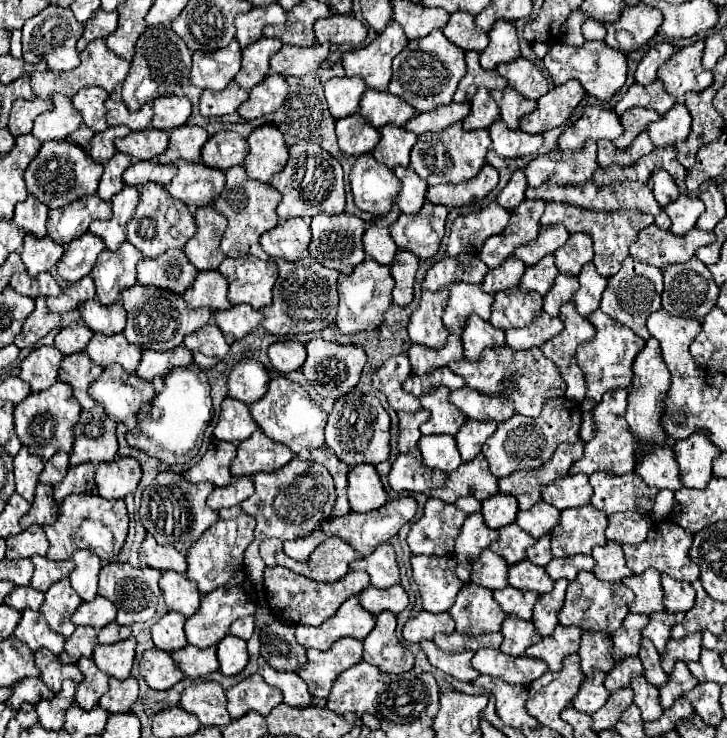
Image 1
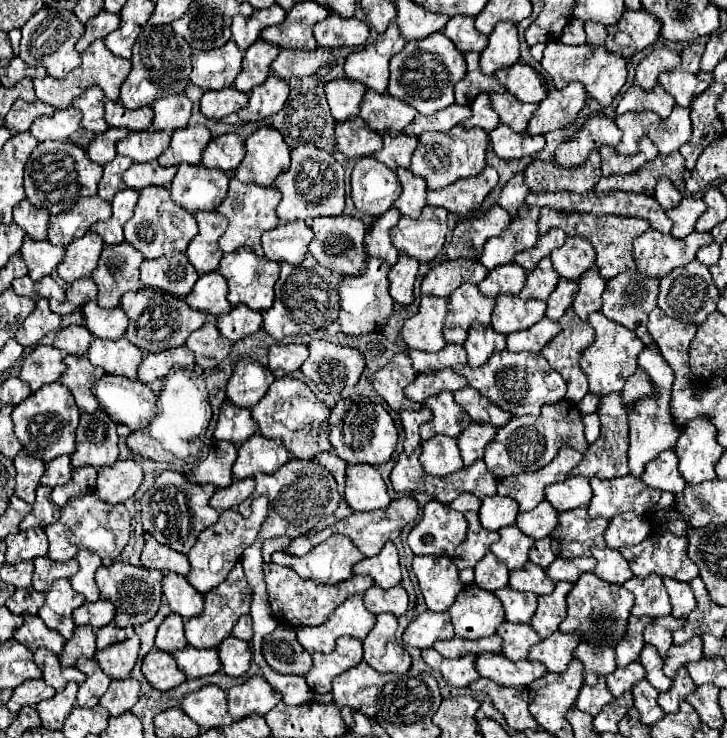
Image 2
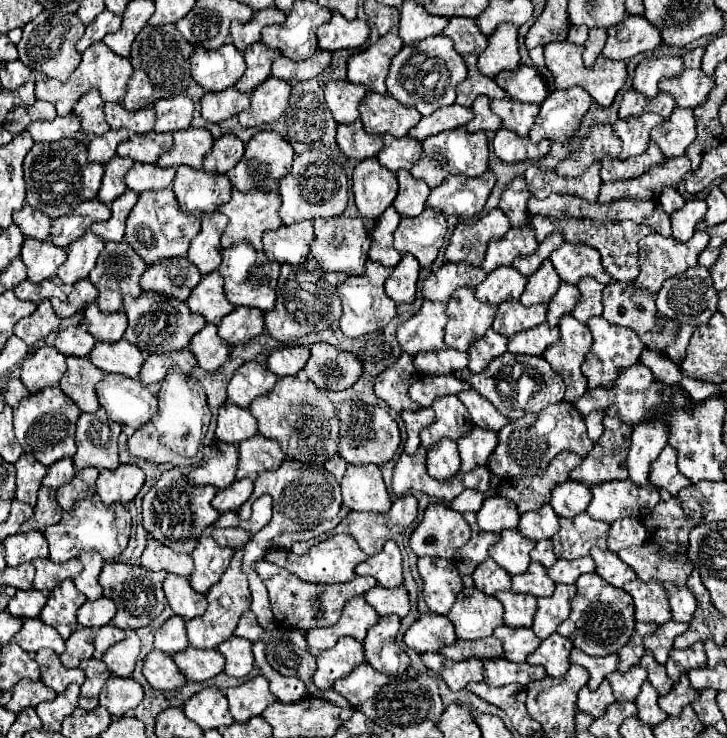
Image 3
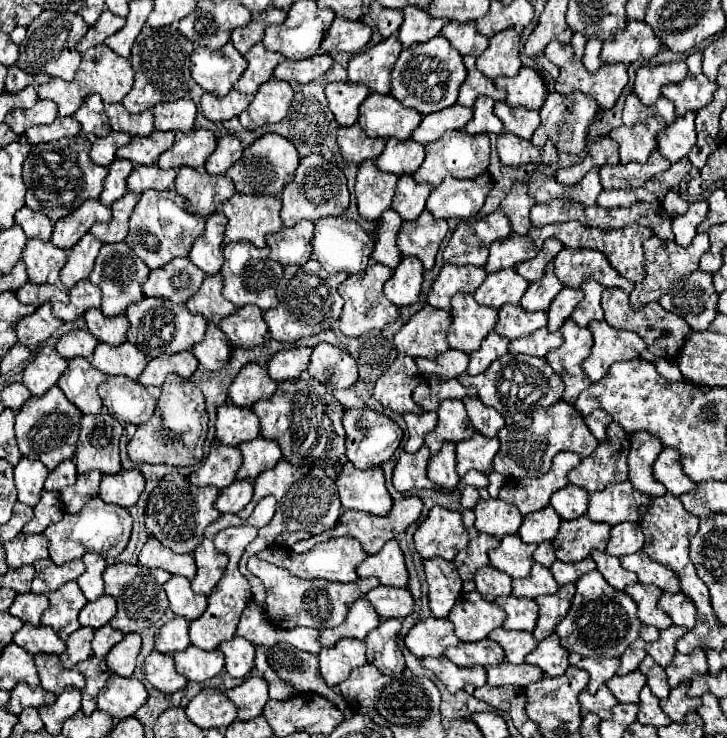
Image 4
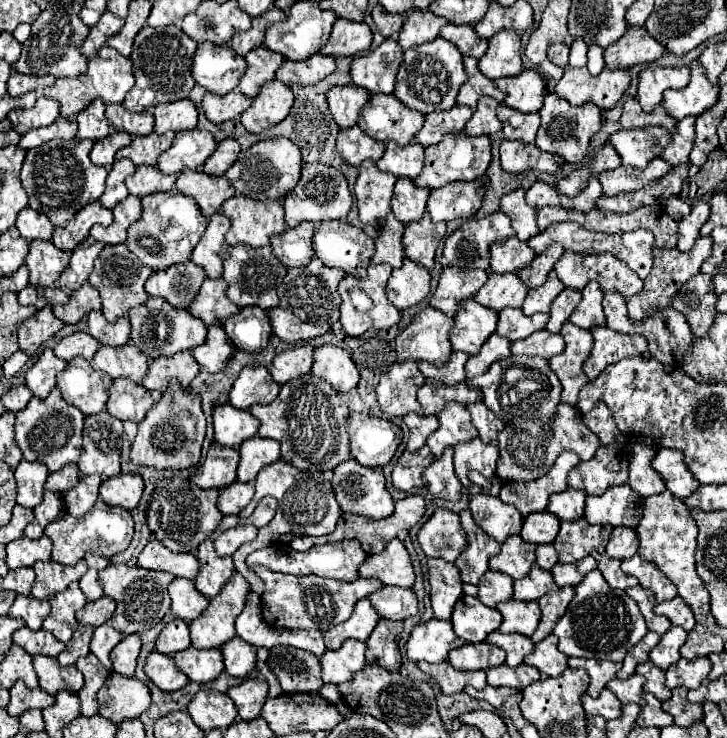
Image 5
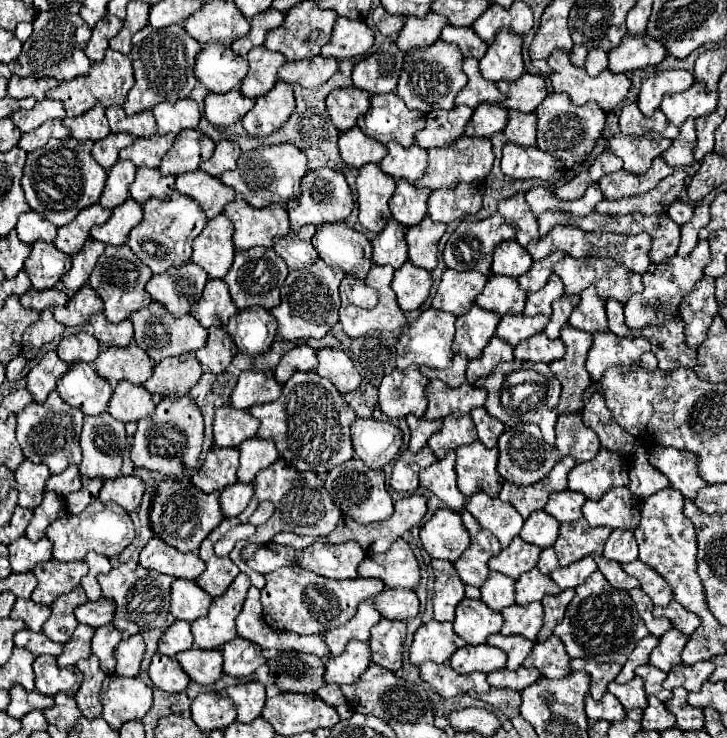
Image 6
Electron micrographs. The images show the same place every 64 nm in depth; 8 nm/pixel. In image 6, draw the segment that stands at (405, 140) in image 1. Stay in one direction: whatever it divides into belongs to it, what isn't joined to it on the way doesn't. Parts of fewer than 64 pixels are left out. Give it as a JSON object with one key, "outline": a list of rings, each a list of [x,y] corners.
{"outline":[[[388,144],[388,154],[380,162],[380,168],[382,168],[382,172],[390,174],[396,180],[404,178],[408,182],[416,182],[424,176],[426,162],[428,162],[426,150],[418,148],[416,144],[412,144],[410,148],[402,148],[398,144]]]}

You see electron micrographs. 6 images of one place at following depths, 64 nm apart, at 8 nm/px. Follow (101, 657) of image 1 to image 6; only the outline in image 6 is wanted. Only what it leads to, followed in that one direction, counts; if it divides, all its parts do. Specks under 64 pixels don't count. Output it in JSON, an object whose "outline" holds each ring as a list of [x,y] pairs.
{"outline":[[[140,634],[128,636],[118,644],[116,650],[116,672],[120,676],[138,676],[144,658],[144,640]]]}

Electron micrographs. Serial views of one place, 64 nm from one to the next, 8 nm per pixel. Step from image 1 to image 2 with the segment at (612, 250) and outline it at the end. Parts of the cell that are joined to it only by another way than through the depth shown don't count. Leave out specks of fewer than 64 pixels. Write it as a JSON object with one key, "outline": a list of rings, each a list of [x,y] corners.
{"outline":[[[544,208],[538,218],[538,234],[546,234],[550,228],[562,228],[566,236],[582,236],[594,244],[596,250],[596,266],[602,278],[614,278],[620,272],[632,270],[636,272],[636,262],[632,256],[632,242],[640,234],[650,230],[650,224],[640,218],[620,218],[620,216],[592,216],[592,214],[560,214],[556,210]]]}

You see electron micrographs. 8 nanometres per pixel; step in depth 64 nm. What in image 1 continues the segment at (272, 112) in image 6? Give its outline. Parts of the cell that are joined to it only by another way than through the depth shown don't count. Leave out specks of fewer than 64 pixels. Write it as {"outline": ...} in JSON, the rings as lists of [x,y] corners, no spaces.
{"outline":[[[268,74],[258,86],[250,90],[250,98],[238,108],[244,120],[254,120],[276,112],[288,96],[288,84],[280,74]]]}

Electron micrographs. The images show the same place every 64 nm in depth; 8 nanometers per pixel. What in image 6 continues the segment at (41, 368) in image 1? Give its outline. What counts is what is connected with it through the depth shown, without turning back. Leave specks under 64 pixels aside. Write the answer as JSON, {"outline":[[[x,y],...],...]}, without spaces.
{"outline":[[[56,352],[44,354],[38,366],[34,366],[26,378],[26,388],[34,396],[36,402],[44,402],[46,396],[56,388],[56,380],[68,372],[68,364],[64,364]]]}

